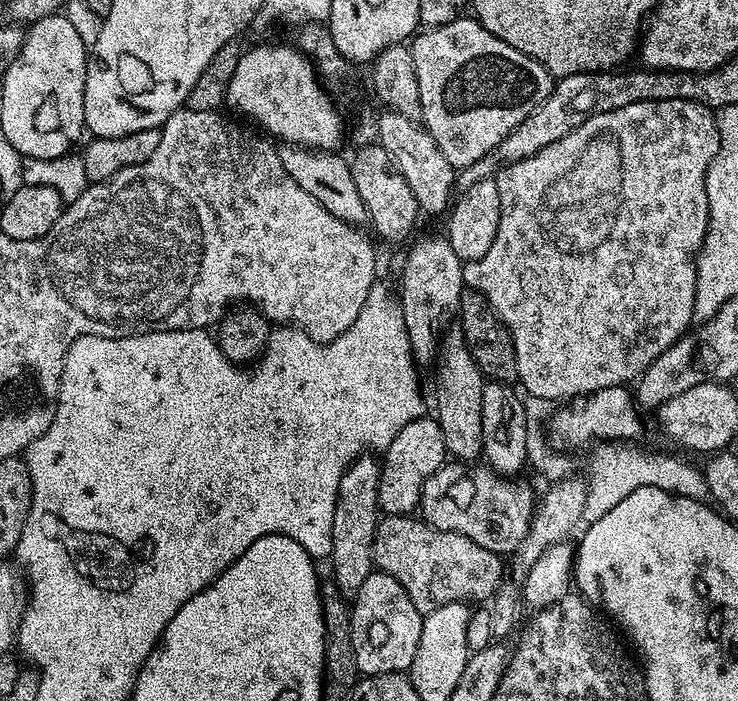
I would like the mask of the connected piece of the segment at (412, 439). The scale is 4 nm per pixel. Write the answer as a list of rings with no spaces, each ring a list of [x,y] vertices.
[[[424,414],[402,426],[402,430],[398,430],[398,438],[394,438],[394,442],[390,442],[388,449],[382,453],[378,486],[381,513],[390,516],[415,513],[420,507],[420,495],[422,486],[426,486],[426,478],[430,478],[430,474],[437,472],[445,462],[444,439],[436,419]]]

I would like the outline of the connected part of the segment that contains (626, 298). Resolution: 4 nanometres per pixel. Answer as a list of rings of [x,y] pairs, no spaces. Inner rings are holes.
[[[643,100],[642,102],[634,102],[630,106],[622,106],[618,110],[599,112],[593,116],[588,116],[577,128],[570,130],[570,134],[566,134],[566,138],[558,138],[558,142],[550,142],[550,146],[538,150],[536,154],[530,158],[526,158],[522,162],[518,162],[517,164],[505,164],[504,167],[497,172],[494,179],[498,186],[498,198],[502,198],[502,218],[498,222],[498,234],[494,234],[494,246],[490,246],[486,258],[464,264],[464,283],[471,291],[481,292],[483,294],[486,298],[486,302],[497,312],[500,316],[500,320],[508,328],[508,332],[511,334],[512,341],[514,342],[514,354],[516,355],[516,365],[518,366],[516,380],[530,395],[537,396],[540,400],[560,400],[559,402],[568,402],[577,396],[588,396],[591,392],[606,390],[607,388],[613,388],[619,384],[625,386],[631,385],[633,381],[644,375],[644,371],[646,371],[647,368],[674,343],[674,341],[680,339],[681,336],[685,335],[685,333],[693,327],[692,320],[694,321],[694,317],[696,316],[696,261],[694,257],[696,253],[699,252],[702,242],[708,233],[708,191],[706,190],[706,174],[710,170],[710,162],[714,162],[714,158],[720,149],[720,131],[718,130],[716,117],[717,113],[713,111],[713,109],[702,106],[693,100]]]

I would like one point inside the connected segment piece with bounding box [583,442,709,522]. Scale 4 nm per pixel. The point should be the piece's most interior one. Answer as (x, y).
(615, 469)

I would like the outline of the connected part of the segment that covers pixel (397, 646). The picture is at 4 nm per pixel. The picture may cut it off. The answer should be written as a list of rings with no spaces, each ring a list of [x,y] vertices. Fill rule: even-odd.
[[[373,570],[362,582],[362,590],[350,604],[352,610],[352,659],[355,671],[360,671],[361,677],[381,676],[391,672],[407,673],[414,662],[414,654],[418,654],[418,638],[422,638],[424,616],[410,602],[410,594],[402,590],[402,586],[390,574]]]

